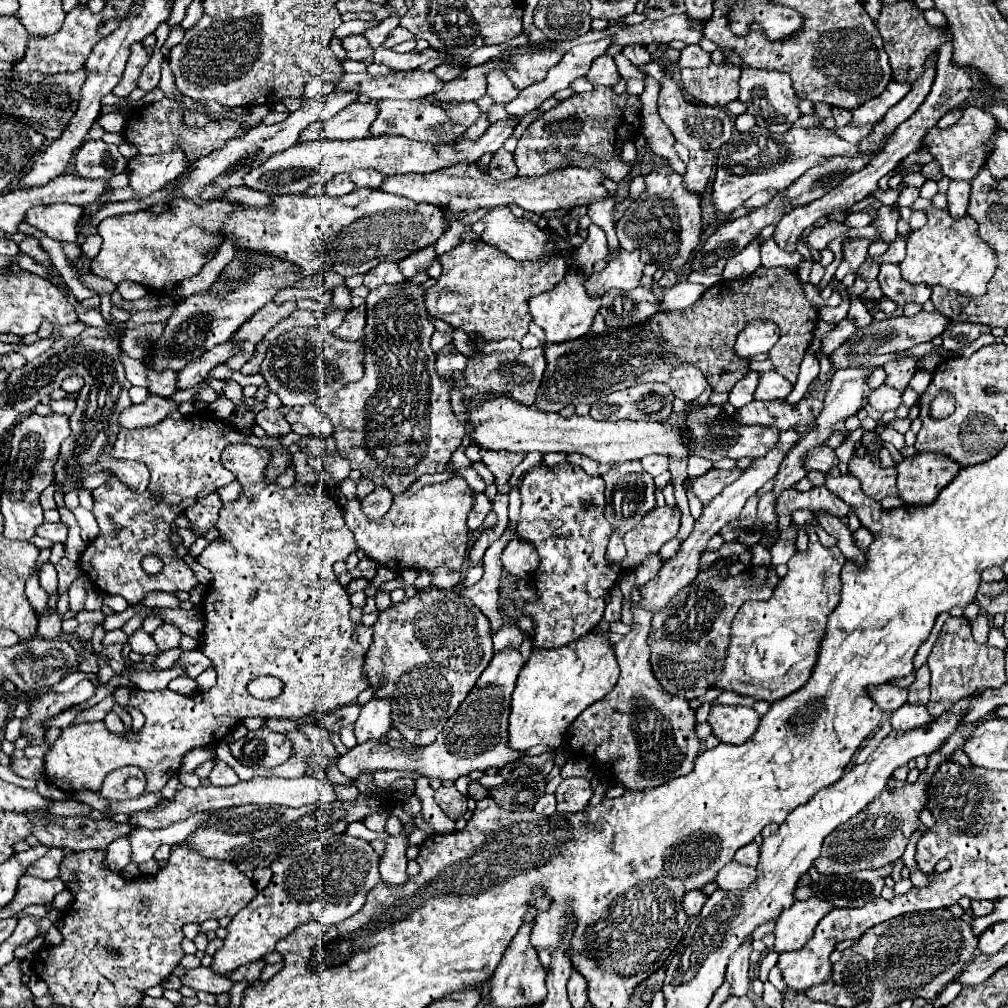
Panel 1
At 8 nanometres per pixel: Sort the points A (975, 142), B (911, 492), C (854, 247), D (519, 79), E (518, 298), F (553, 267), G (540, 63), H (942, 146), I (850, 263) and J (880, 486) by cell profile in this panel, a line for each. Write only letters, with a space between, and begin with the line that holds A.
A H
B
C I
D G
E F
J

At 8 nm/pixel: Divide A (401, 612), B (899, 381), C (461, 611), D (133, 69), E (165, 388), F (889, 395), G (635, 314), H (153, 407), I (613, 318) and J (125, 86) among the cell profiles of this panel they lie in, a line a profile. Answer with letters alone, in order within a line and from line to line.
A C
B
D J
E
F
G I
H

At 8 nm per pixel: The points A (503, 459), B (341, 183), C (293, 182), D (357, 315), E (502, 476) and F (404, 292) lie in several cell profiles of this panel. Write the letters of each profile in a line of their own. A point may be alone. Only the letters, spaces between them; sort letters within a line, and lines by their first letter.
A E
B
C
D
F

